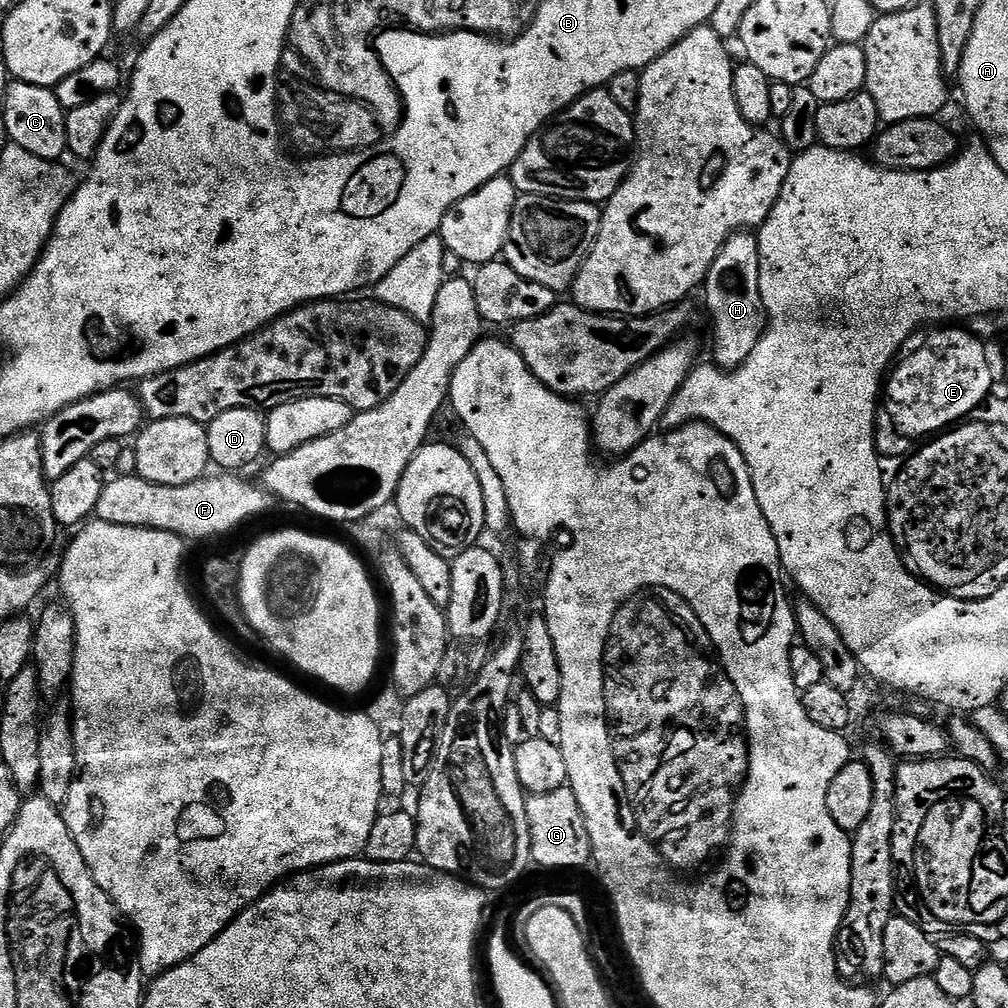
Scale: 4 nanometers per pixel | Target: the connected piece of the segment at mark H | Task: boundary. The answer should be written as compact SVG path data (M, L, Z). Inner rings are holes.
M755 231L734 232L724 243L714 266L706 274L702 285L704 304L716 329L712 332L712 356L717 368L740 368L754 354L754 348L762 338L766 317L760 293L760 251Z

